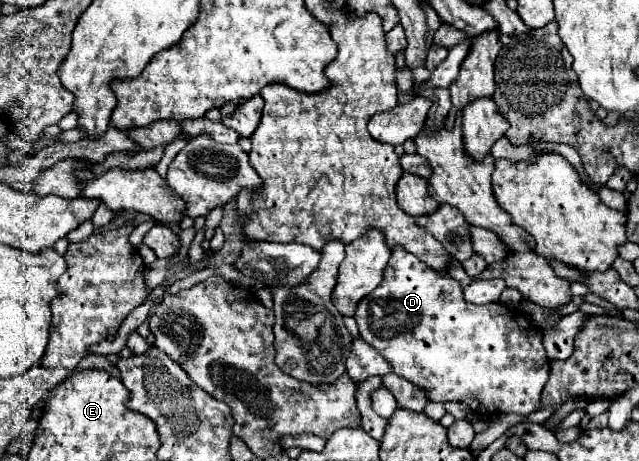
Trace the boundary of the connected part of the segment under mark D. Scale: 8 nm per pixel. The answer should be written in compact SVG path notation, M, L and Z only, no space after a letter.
M394 249L382 283L358 303L356 323L362 339L390 361L392 371L426 391L430 401L460 401L484 417L496 413L530 415L540 409L540 397L550 375L550 363L542 345L542 331L532 327L532 321L518 311L520 309L514 311L500 303L472 305L464 301L462 287L450 275L442 277L412 253Z

